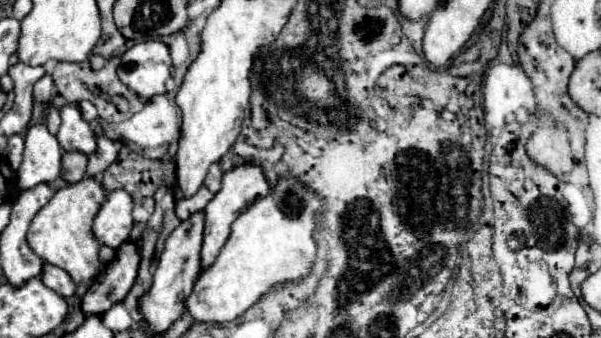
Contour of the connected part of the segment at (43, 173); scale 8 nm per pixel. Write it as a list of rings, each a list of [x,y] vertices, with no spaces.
[[[34,125],[26,131],[26,149],[20,169],[16,171],[16,185],[20,191],[32,189],[38,183],[52,183],[60,175],[62,151],[58,139],[46,125]]]

